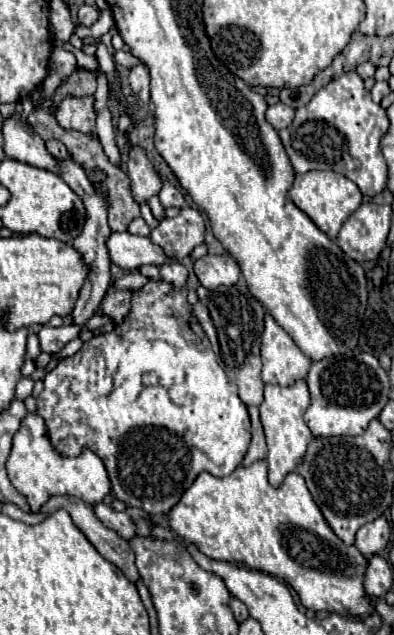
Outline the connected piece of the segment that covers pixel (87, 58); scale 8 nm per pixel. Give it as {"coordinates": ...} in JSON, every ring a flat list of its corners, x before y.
{"coordinates":[[66,43,64,48,74,53,76,59,78,59,78,67,82,69,96,69,96,61,94,61,94,55,86,55,82,51,74,48,70,43]]}

